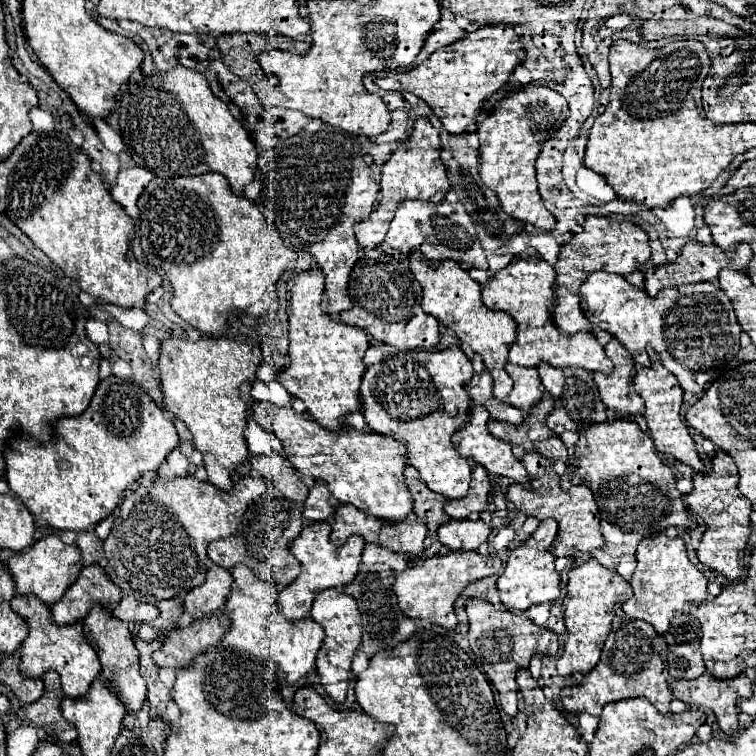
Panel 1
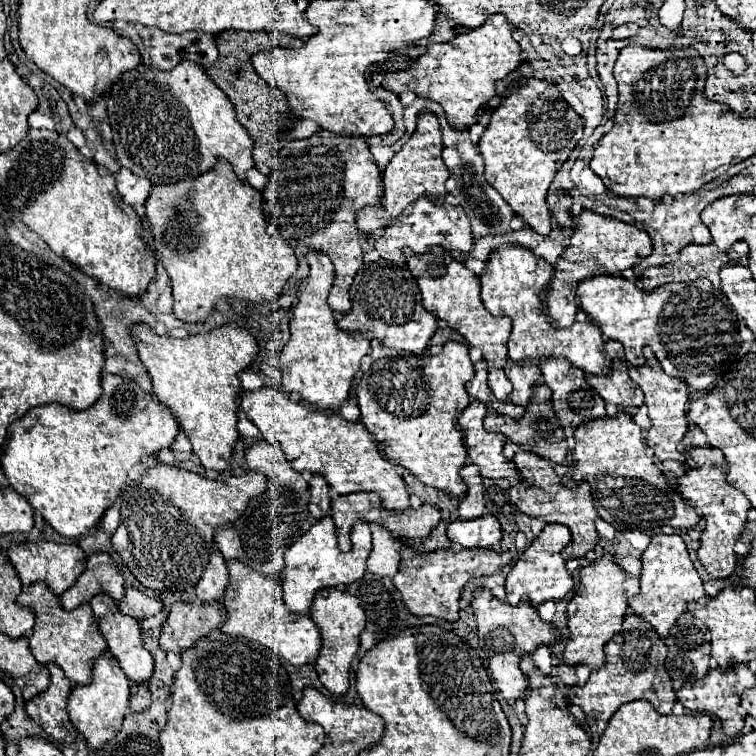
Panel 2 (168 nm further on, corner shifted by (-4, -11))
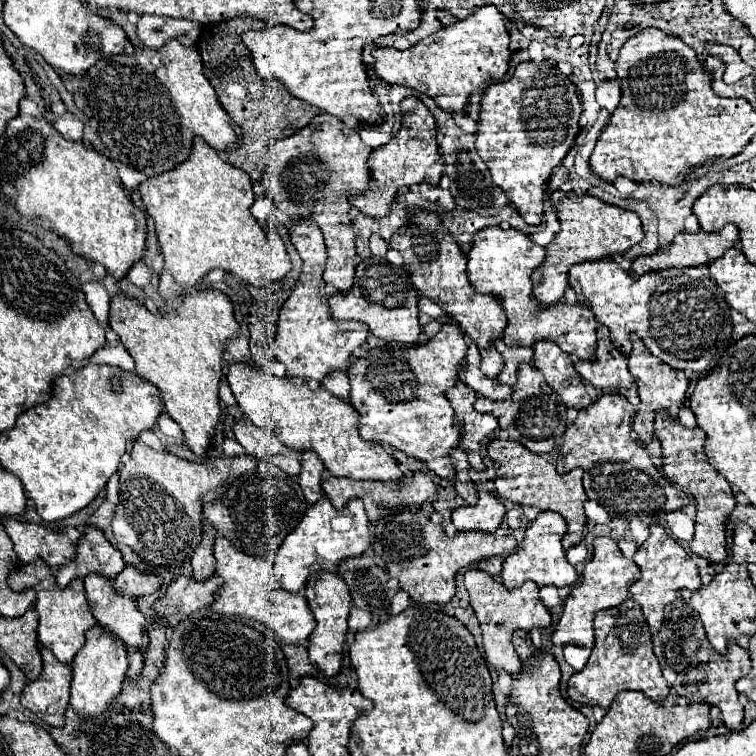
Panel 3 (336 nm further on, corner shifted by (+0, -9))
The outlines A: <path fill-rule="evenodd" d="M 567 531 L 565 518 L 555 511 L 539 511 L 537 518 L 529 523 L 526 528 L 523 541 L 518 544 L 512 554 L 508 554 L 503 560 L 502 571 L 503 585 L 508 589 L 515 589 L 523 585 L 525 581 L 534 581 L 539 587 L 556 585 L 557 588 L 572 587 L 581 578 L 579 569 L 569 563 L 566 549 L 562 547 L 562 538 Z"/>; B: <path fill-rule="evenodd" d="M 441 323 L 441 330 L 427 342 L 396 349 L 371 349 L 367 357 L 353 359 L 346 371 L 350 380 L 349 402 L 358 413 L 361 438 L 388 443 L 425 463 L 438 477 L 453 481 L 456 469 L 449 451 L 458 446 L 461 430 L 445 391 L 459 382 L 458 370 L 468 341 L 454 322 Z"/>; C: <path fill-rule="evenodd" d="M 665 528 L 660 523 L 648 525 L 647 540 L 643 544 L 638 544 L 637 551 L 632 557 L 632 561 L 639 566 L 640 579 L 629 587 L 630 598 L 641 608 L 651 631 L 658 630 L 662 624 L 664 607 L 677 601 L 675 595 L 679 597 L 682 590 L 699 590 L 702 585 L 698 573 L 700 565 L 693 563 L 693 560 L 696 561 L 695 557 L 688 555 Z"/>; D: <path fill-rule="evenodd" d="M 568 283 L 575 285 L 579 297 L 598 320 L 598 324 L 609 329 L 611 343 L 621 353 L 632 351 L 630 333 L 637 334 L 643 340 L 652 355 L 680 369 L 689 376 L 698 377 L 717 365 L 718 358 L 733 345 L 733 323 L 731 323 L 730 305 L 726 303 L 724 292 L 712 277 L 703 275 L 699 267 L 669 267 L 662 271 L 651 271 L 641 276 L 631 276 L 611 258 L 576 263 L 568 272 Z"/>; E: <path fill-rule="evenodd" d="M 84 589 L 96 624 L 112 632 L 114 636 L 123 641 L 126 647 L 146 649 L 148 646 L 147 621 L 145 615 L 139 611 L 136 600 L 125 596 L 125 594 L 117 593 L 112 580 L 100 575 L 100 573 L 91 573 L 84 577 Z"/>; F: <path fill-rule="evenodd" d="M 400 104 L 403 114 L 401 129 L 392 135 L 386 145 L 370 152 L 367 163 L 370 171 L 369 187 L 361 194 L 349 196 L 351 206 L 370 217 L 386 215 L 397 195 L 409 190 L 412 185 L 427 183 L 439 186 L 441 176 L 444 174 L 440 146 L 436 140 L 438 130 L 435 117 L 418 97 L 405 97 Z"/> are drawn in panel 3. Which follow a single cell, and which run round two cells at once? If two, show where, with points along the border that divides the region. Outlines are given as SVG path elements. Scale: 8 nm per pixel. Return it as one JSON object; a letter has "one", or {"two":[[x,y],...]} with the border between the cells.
{"A":"one","B":"one","C":"one","D":"one","E":"one","F":"one"}

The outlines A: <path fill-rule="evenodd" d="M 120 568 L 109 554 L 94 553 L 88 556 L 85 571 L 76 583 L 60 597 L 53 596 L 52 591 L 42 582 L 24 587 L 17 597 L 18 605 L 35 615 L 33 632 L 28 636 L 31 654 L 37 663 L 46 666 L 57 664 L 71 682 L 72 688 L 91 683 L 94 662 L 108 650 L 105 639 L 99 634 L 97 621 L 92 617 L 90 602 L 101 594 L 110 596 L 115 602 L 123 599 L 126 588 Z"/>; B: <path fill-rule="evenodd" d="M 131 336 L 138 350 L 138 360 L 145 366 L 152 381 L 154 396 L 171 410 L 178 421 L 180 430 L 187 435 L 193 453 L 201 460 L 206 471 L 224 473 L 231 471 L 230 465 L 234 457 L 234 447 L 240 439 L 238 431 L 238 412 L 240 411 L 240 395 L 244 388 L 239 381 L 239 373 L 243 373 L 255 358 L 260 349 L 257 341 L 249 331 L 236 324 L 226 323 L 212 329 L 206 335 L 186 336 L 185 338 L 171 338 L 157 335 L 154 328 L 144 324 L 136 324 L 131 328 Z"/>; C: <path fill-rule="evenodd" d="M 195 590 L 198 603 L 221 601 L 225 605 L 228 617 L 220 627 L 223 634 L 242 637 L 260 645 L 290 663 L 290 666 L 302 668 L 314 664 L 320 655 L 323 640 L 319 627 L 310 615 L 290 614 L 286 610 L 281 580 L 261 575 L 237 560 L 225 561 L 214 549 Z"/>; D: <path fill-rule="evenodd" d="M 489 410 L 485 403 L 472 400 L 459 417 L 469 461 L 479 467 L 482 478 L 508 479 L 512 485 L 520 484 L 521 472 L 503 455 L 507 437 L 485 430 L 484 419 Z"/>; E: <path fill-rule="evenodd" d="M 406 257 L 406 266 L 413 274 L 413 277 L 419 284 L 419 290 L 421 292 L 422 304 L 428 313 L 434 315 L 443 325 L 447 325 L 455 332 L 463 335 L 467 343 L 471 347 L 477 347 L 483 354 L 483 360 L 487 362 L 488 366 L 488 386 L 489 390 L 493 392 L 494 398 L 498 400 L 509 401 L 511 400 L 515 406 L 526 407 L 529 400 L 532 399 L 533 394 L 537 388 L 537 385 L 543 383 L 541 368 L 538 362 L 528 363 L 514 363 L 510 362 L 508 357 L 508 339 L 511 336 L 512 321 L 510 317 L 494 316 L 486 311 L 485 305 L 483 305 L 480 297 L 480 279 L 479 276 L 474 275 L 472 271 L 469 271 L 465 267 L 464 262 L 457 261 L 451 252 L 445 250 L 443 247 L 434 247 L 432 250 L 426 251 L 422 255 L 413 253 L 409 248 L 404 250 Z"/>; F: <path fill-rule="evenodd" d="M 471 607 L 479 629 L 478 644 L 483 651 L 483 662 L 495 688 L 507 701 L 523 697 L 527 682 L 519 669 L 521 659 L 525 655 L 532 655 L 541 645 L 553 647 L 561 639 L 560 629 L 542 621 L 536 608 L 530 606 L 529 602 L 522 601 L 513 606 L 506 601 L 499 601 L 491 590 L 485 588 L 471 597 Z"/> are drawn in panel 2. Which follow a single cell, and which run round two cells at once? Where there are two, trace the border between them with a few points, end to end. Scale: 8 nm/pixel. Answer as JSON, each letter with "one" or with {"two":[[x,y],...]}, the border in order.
{"A":{"two":[[60,597],[60,604],[66,610],[71,610],[84,602],[89,603]]},"B":"one","C":{"two":[[226,561],[229,579],[221,601]]},"D":"one","E":{"two":[[509,362],[503,367],[503,370],[504,375],[511,384],[510,399]]},"F":"one"}

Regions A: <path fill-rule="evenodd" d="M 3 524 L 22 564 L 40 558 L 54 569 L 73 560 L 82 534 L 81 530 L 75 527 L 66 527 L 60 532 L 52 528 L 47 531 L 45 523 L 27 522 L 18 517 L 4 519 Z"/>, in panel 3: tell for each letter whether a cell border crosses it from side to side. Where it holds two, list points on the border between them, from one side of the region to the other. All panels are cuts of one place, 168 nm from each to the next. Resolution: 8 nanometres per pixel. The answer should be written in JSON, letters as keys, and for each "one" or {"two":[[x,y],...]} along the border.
{"A":"one"}

